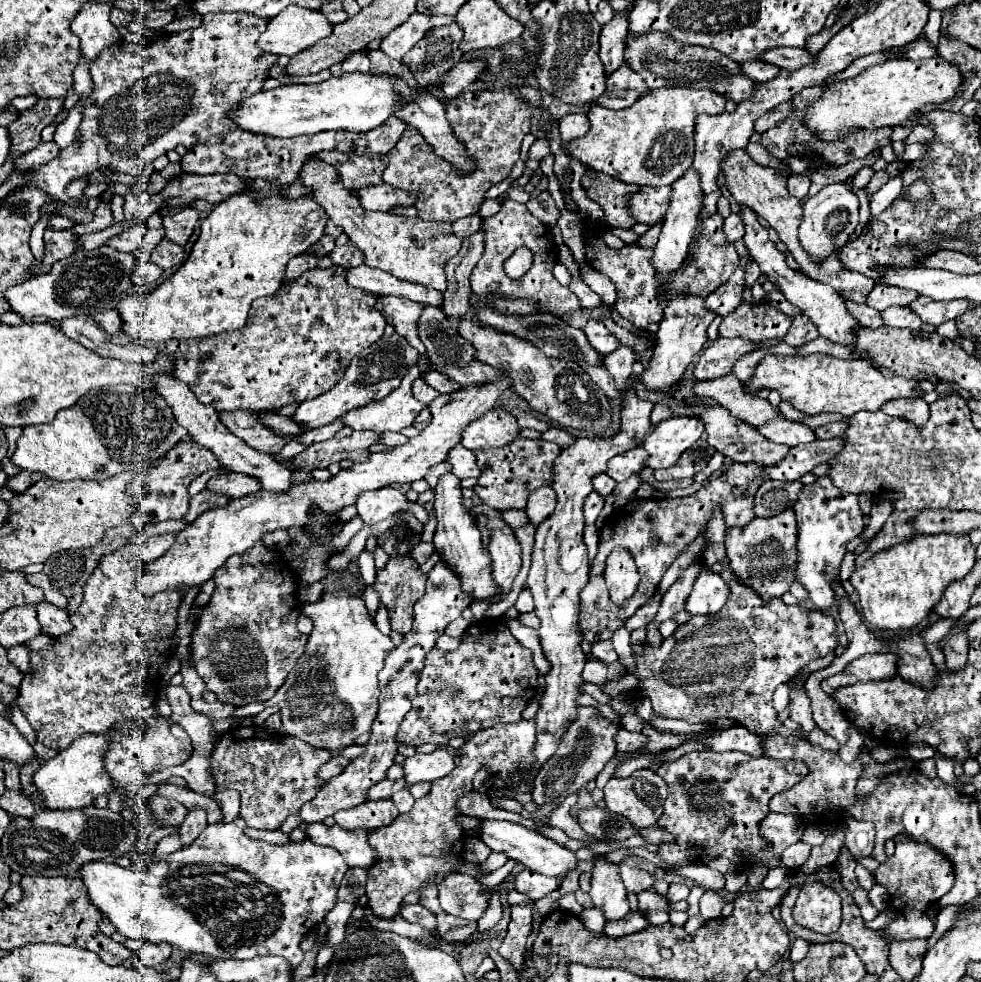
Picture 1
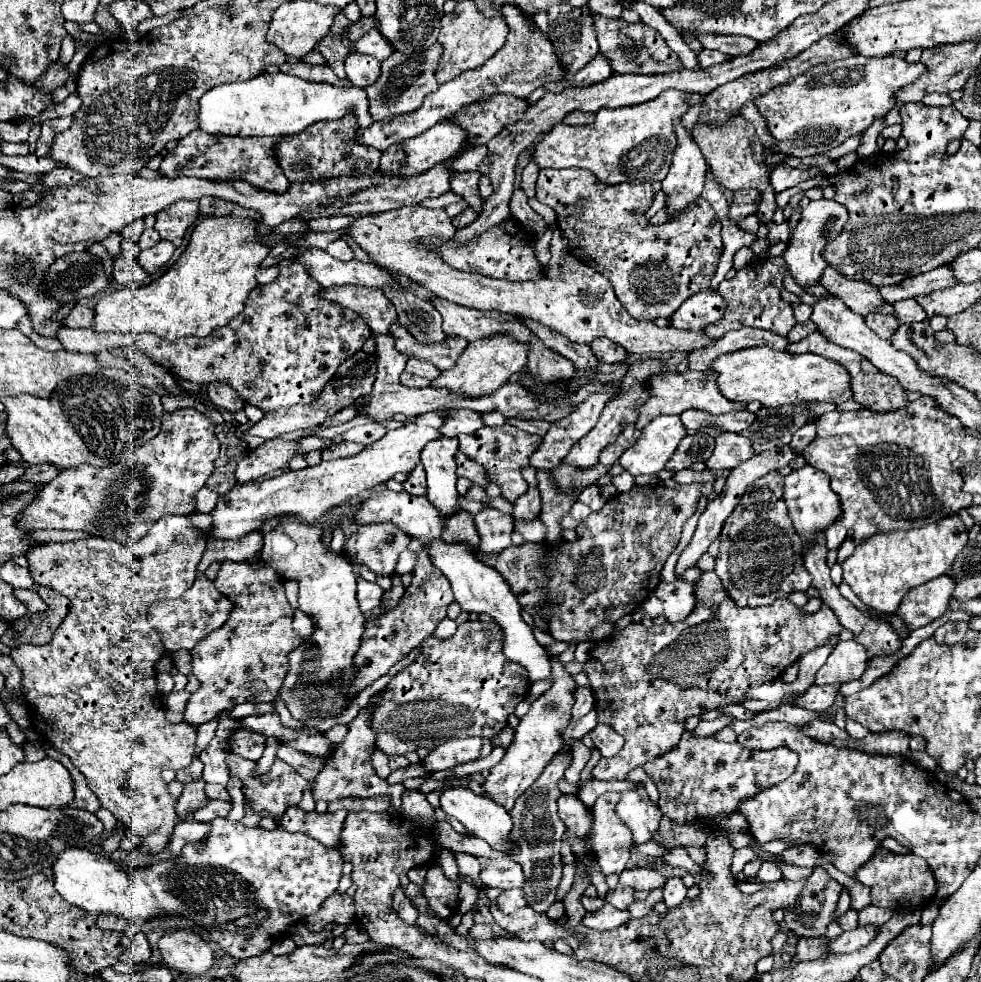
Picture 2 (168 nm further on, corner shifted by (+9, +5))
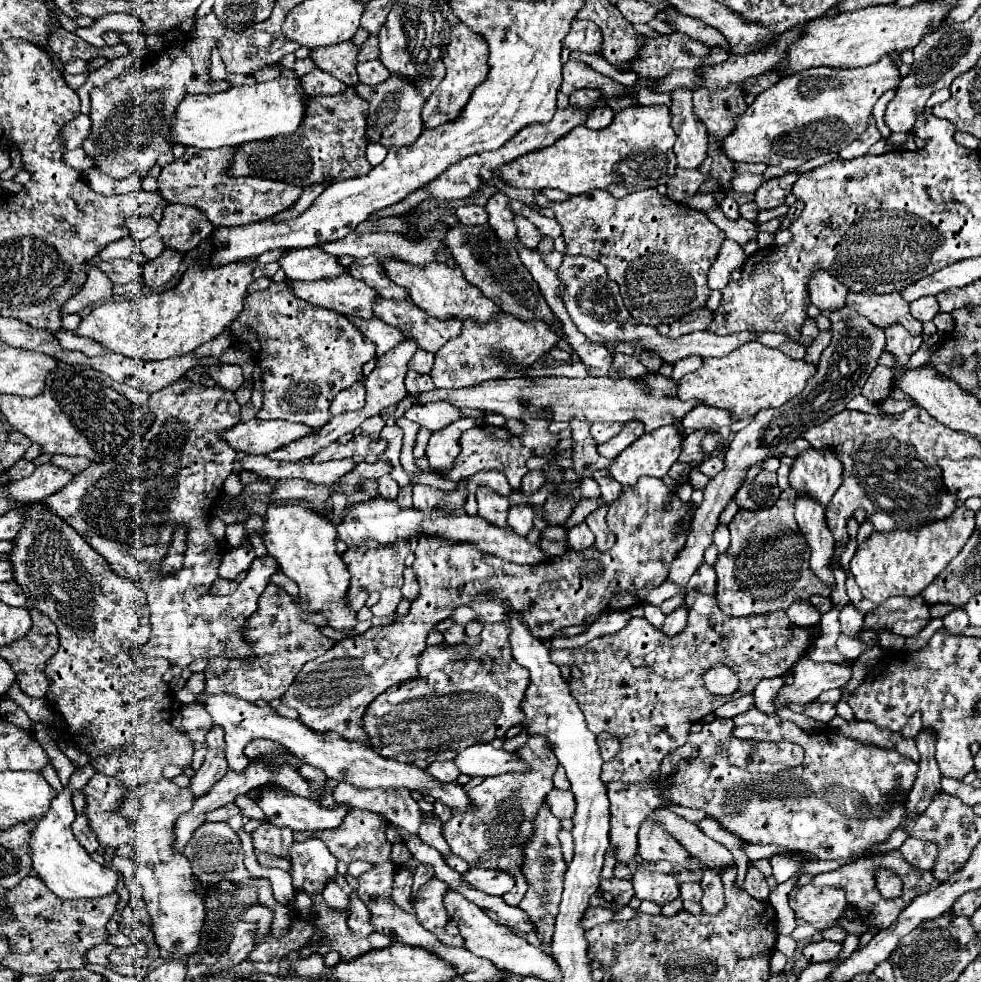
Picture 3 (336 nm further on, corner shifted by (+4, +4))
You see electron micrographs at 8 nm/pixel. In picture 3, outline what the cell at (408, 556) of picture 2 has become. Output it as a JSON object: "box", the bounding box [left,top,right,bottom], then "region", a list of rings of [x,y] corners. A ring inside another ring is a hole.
{"box":[402,567,418,599],"region":[[[406,567],[404,569],[404,585],[402,585],[402,595],[406,597],[406,599],[414,599],[416,597],[416,593],[418,593],[418,581],[416,581],[416,575],[414,575],[414,571],[410,569],[410,567]]]}

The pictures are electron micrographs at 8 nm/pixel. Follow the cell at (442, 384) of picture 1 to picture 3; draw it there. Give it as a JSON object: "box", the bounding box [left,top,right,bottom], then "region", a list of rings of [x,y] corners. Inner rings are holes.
{"box":[408,349,434,373],"region":[[[418,349],[414,353],[414,357],[410,359],[410,363],[408,363],[408,367],[414,369],[414,371],[418,371],[418,373],[430,373],[432,365],[434,365],[434,355],[432,353],[426,353],[422,349]]]}

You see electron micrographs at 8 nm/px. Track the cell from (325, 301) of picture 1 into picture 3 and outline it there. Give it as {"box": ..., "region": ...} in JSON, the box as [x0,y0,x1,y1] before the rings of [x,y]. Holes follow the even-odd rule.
{"box":[228,281,376,431],"region":[[[286,281],[270,283],[268,289],[250,293],[246,297],[244,309],[240,317],[228,327],[232,341],[242,341],[252,349],[252,357],[262,369],[262,411],[258,411],[258,419],[286,419],[286,421],[300,421],[312,425],[318,431],[326,421],[330,421],[330,403],[332,399],[352,383],[362,379],[362,365],[376,357],[374,345],[366,339],[356,325],[344,317],[342,313],[320,309],[302,301],[294,295],[292,287]]]}

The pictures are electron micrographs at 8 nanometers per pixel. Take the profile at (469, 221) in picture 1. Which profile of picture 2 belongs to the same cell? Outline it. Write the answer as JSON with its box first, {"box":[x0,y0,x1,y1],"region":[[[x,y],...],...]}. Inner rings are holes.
{"box":[453,208,477,228],"region":[[[467,208],[467,210],[463,210],[461,214],[457,214],[457,216],[453,218],[453,226],[455,226],[455,228],[465,228],[465,226],[469,226],[475,218],[477,218],[477,212],[471,210],[471,208]]]}

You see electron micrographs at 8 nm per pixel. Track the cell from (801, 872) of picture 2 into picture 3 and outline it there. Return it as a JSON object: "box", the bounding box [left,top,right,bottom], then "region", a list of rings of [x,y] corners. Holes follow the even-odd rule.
{"box":[812,851,934,929],"region":[[[888,851],[888,853],[878,853],[878,855],[860,857],[860,859],[852,861],[850,865],[844,865],[844,867],[836,869],[836,871],[830,871],[830,873],[818,873],[818,875],[814,875],[814,879],[812,879],[812,885],[816,885],[816,887],[828,885],[828,887],[840,887],[840,889],[844,889],[848,903],[856,905],[856,907],[860,909],[860,915],[862,915],[870,925],[876,925],[876,927],[884,929],[884,927],[888,927],[888,925],[898,917],[898,913],[900,913],[918,893],[926,893],[926,891],[930,891],[930,889],[934,887],[934,879],[932,879],[932,883],[930,883],[930,879],[922,879],[922,877],[916,881],[916,879],[910,877],[912,873],[916,873],[916,869],[904,861],[904,857],[900,855],[900,851]],[[880,869],[888,869],[888,871],[892,871],[892,873],[896,873],[898,877],[904,879],[904,887],[902,887],[902,895],[900,895],[900,897],[896,897],[896,899],[884,899],[884,897],[880,895],[880,891],[876,889],[876,871],[880,871]]]}

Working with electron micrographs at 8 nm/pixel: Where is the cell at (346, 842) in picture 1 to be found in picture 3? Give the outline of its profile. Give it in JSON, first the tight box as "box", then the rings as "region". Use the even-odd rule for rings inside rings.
{"box":[258,785,348,831],"region":[[[272,785],[262,787],[262,797],[258,801],[266,819],[276,827],[290,827],[292,831],[322,831],[336,829],[344,821],[348,809],[334,807],[324,809],[318,801],[304,797],[286,797],[274,791]]]}

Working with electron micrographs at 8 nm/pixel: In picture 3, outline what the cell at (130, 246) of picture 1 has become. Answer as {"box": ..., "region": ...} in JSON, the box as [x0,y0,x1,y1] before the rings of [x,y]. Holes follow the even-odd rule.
{"box":[128,217,156,241],"region":[[[130,217],[128,219],[128,229],[134,241],[142,241],[146,237],[150,237],[152,233],[156,233],[156,221],[152,217]]]}

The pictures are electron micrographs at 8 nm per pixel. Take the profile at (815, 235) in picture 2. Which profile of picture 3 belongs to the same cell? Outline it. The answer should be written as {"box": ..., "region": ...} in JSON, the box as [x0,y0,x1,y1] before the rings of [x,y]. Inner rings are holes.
{"box":[808,269,848,311],"region":[[[816,269],[808,281],[808,295],[810,303],[818,309],[836,311],[844,307],[844,297],[848,289],[826,269]]]}

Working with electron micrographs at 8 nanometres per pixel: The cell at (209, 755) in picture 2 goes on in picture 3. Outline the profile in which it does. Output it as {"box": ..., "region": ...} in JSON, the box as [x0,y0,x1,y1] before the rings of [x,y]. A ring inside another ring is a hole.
{"box":[206,725,224,751],"region":[[[214,725],[208,735],[206,735],[206,743],[210,751],[222,751],[224,749],[224,731],[220,729],[220,725]]]}

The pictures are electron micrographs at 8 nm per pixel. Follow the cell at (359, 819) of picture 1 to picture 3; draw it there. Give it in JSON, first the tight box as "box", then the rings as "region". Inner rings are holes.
{"box":[334,783,422,835],"region":[[[338,783],[334,801],[346,807],[368,809],[384,815],[392,825],[417,835],[422,817],[418,803],[408,789],[356,789],[348,783]]]}

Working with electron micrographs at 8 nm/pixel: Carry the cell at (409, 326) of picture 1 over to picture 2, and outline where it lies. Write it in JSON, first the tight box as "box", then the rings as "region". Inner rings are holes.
{"box":[319,286,397,334],"region":[[[337,286],[337,288],[321,288],[319,296],[335,302],[341,308],[353,310],[373,332],[389,334],[389,326],[397,320],[395,306],[385,298],[379,288],[367,286]]]}

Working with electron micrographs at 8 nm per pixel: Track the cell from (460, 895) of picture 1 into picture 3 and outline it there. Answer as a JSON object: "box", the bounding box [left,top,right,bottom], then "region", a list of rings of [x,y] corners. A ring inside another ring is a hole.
{"box":[416,879,448,935],"region":[[[430,879],[424,887],[420,887],[418,891],[418,899],[416,899],[416,917],[418,921],[432,933],[442,935],[448,923],[448,913],[444,907],[444,895],[448,891],[448,883],[440,881],[440,879]]]}

